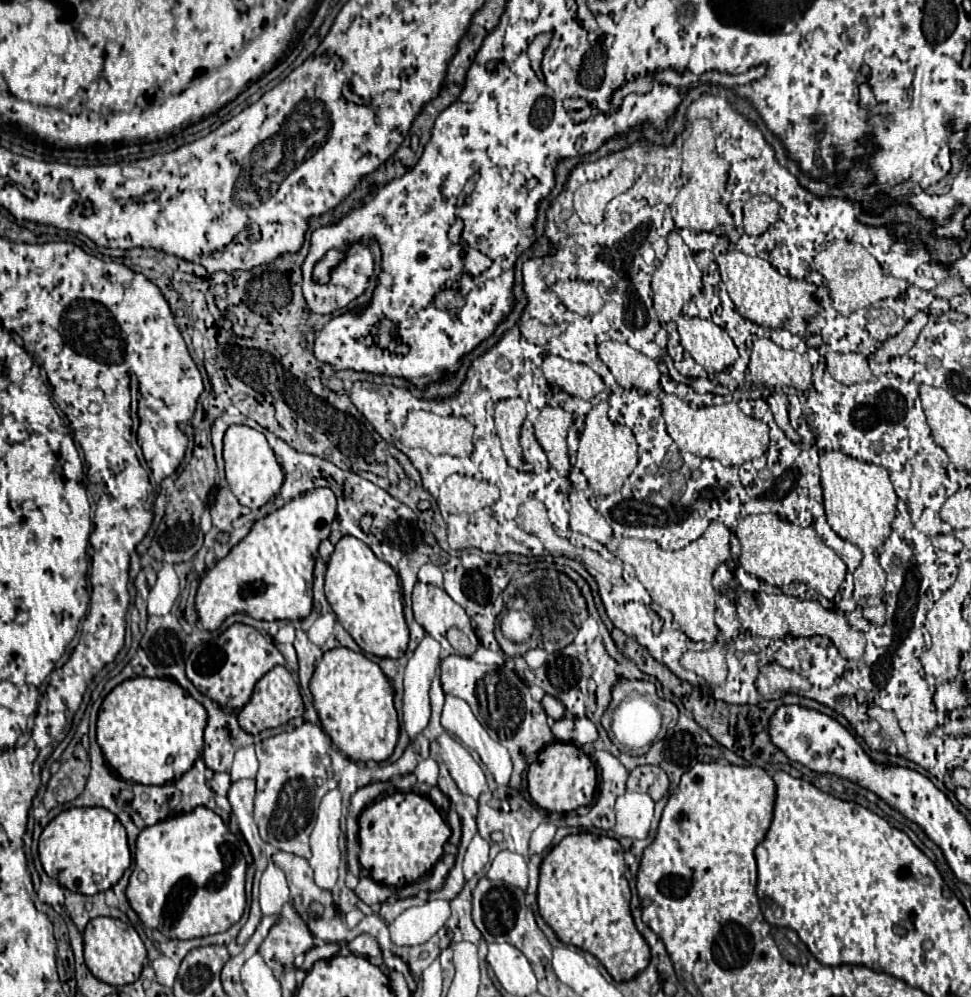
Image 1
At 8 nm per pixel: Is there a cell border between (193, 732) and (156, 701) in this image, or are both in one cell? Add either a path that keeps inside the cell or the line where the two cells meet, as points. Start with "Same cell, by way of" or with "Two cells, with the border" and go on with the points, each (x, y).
Same cell, by way of (196, 729)

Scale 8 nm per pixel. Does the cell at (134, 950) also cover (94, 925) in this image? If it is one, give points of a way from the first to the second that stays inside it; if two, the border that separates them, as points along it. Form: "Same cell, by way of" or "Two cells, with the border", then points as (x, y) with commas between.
Same cell, by way of (108, 946)

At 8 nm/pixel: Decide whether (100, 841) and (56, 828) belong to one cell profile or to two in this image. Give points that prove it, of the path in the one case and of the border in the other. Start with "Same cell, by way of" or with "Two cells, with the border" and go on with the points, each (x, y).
Same cell, by way of (71, 835), (61, 833)

